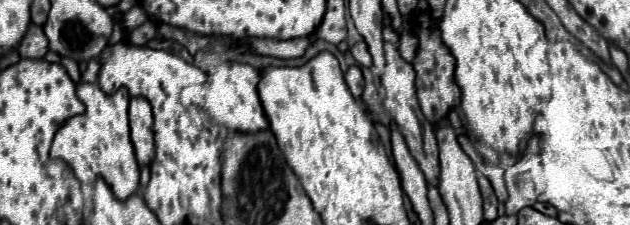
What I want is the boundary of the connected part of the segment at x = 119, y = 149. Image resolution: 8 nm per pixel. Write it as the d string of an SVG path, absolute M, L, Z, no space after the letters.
M79 82L77 96L85 104L85 112L73 116L63 122L63 126L55 132L51 144L51 158L65 160L75 176L83 184L93 184L99 176L113 188L117 198L129 198L139 186L139 164L133 154L133 144L129 138L129 92L127 88L119 88L113 94L105 94L97 84Z

